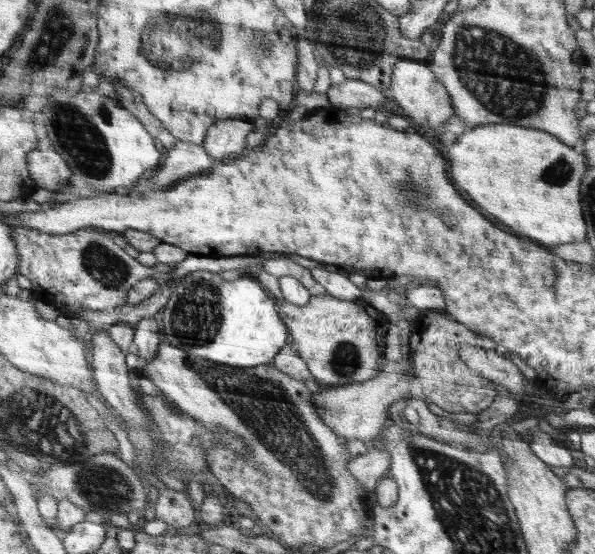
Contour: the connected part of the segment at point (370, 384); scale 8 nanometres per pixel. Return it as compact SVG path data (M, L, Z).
M401 358L399 362L389 361L372 380L348 386L322 386L320 392L312 393L312 403L317 415L321 416L322 423L342 439L359 440L367 445L374 443L389 423L390 404L396 404L398 400L408 400L410 396L411 382L403 374L406 370L412 370L410 361L410 358Z

